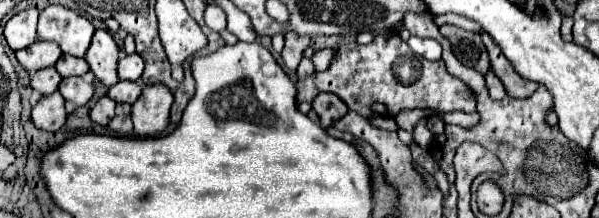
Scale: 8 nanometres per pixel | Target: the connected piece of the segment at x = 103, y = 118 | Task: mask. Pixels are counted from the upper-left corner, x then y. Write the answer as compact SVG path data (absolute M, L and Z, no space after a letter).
M101 97L97 103L95 103L95 107L91 109L91 119L95 121L95 123L99 123L99 125L107 125L111 119L113 119L113 115L115 115L115 101L111 99L111 97Z

